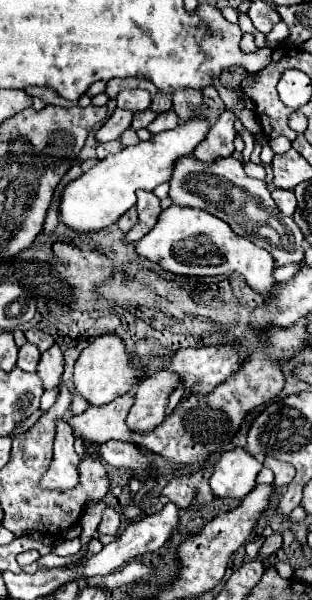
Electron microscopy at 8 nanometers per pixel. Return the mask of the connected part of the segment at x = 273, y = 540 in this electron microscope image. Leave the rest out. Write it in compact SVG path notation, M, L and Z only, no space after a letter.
M273 533L273 535L269 535L269 537L263 541L263 547L261 547L261 551L259 551L259 557L265 559L265 557L277 553L281 547L283 547L283 537L281 537L281 533Z

